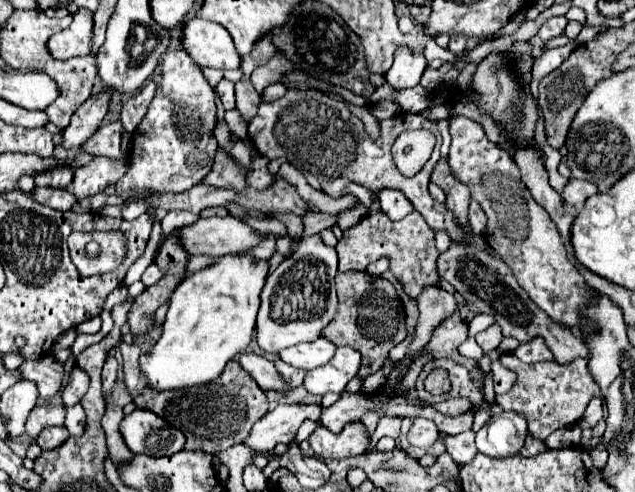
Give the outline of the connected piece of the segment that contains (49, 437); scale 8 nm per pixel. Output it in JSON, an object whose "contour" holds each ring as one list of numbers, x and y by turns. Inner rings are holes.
{"contour":[[47,427,41,431,41,435,37,437,37,445,43,451,51,451,61,447,65,441,69,439,69,431,65,427]]}

